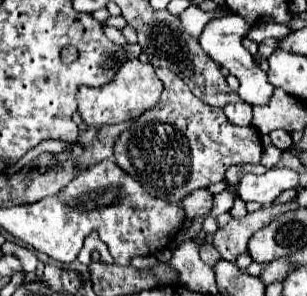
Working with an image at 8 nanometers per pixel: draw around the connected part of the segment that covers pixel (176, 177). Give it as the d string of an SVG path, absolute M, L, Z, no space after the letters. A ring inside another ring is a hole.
M158 67L156 75L164 83L160 101L134 119L114 145L116 165L134 177L152 197L180 203L188 193L224 181L228 167L260 163L262 141L254 127L236 127L226 121L222 109L196 99L188 85L170 69Z

